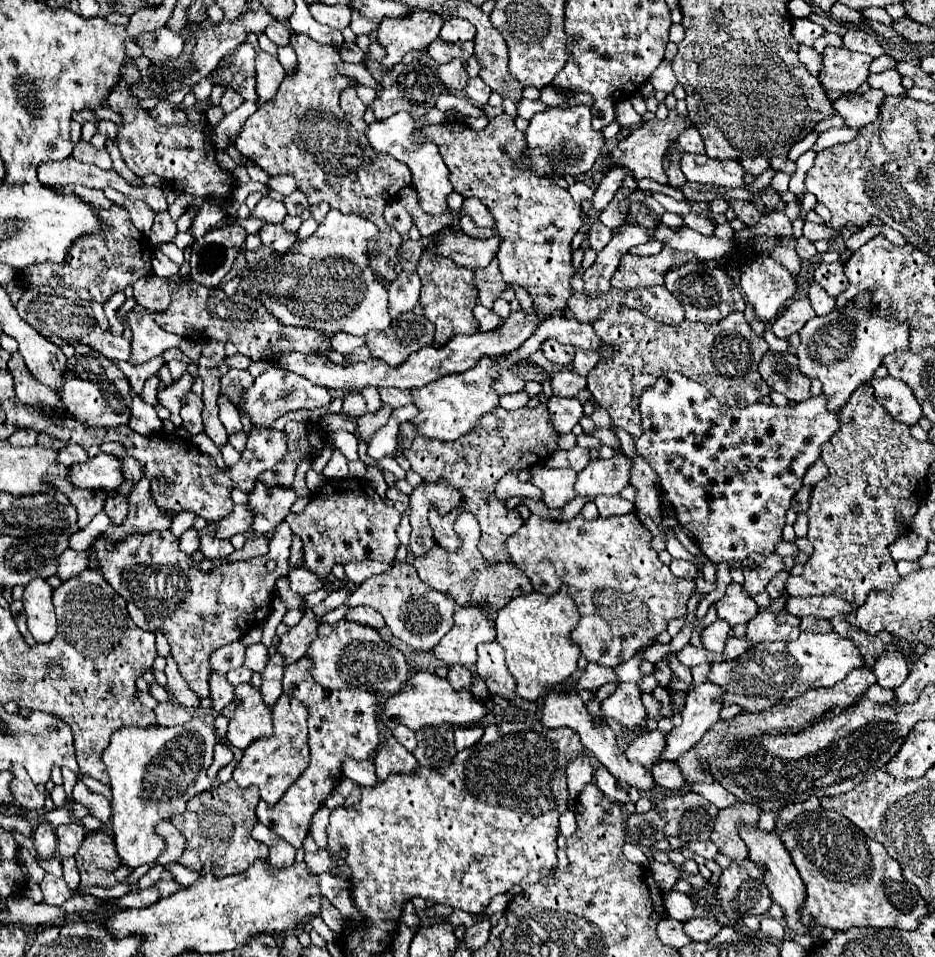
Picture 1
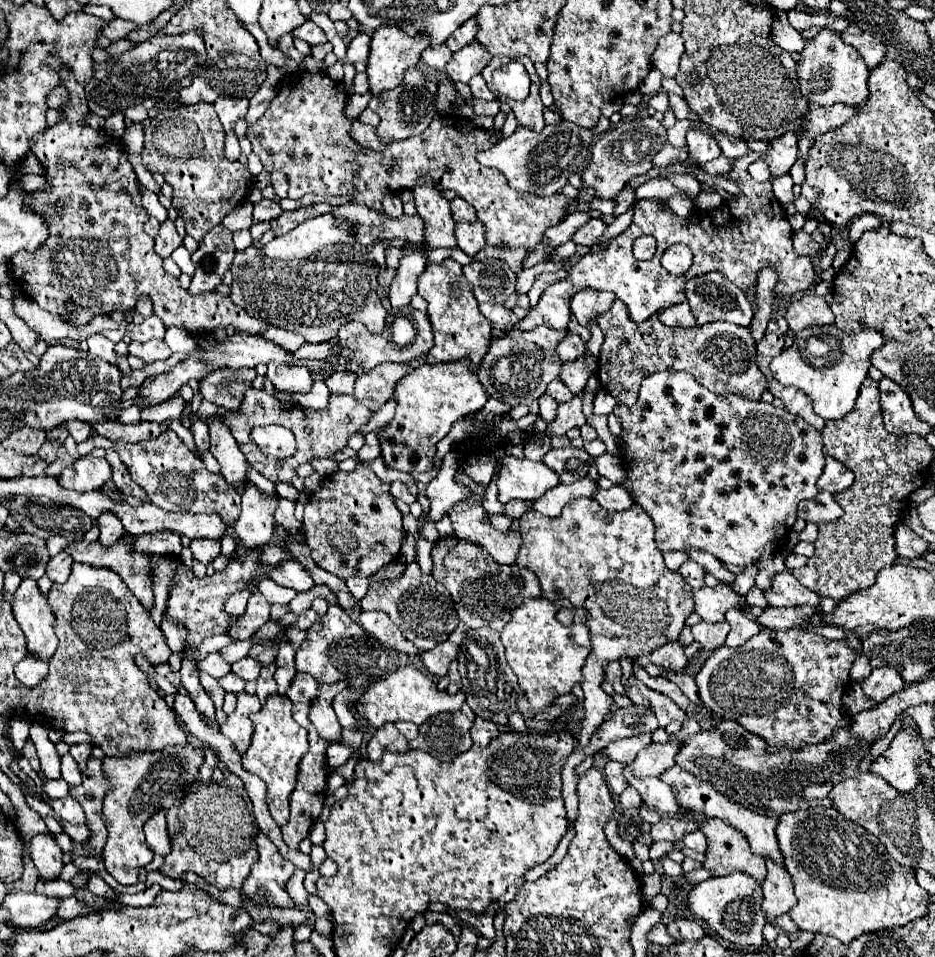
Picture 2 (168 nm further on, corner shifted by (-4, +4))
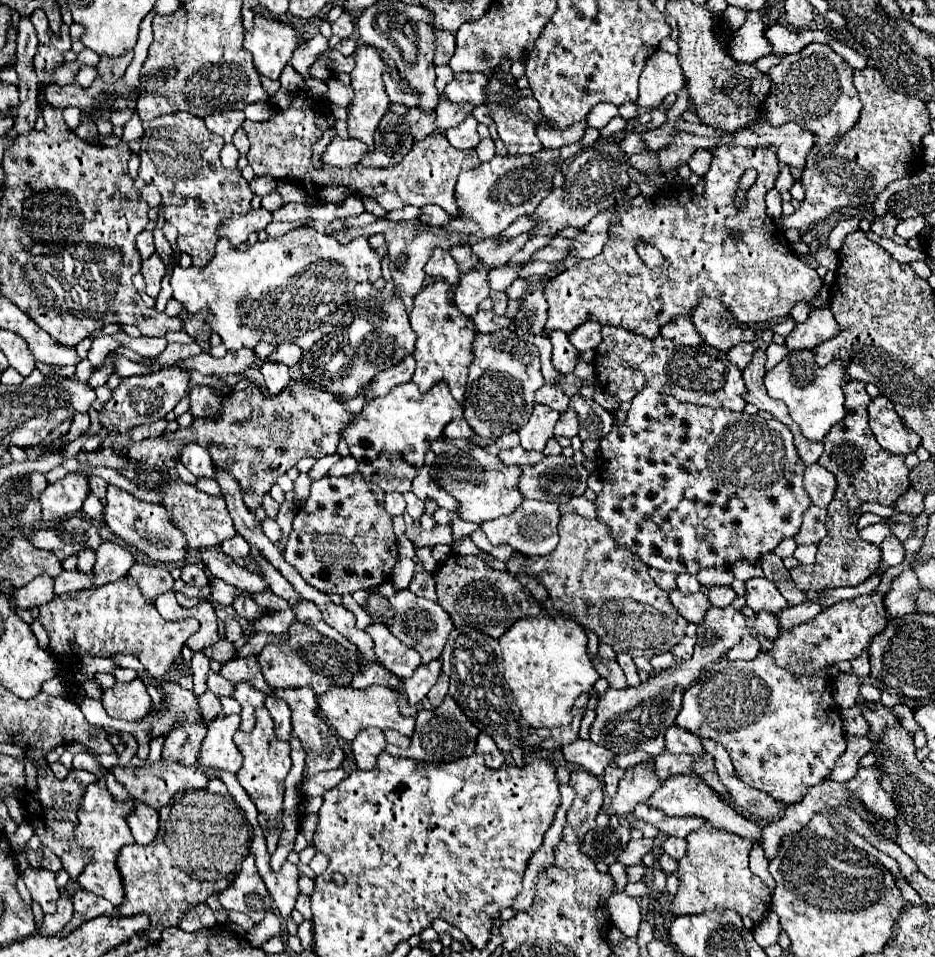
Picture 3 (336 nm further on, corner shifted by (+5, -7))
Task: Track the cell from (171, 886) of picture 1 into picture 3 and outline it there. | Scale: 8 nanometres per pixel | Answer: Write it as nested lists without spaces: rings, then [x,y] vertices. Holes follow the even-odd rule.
[[[76,892],[74,894],[74,918],[70,920],[70,924],[64,926],[64,930],[58,936],[68,936],[72,934],[80,924],[84,924],[86,920],[92,920],[96,916],[114,916],[116,914],[116,906],[108,904],[108,900],[100,898],[100,896],[92,896],[92,892]]]

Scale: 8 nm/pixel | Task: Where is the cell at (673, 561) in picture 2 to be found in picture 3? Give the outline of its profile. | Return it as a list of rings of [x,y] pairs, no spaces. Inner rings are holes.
[[[650,568],[650,576],[652,580],[666,592],[670,592],[670,588],[676,586],[676,574],[668,574],[668,572],[660,572],[660,570],[654,570]]]

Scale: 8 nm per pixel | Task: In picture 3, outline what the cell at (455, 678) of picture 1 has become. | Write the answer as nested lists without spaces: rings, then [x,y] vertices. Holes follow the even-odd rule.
[[[442,672],[440,674],[440,678],[438,678],[438,684],[434,684],[432,686],[432,690],[428,692],[428,700],[430,700],[430,704],[436,708],[436,706],[440,706],[442,704],[442,700],[446,698],[446,694],[448,694],[448,682],[450,682],[450,678]]]

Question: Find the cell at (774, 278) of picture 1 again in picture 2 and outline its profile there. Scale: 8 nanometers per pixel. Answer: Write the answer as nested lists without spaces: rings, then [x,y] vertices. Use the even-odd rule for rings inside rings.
[[[765,267],[757,273],[757,283],[755,283],[755,317],[751,321],[751,333],[757,341],[763,339],[765,335],[765,325],[771,319],[773,313],[773,301],[775,301],[775,285],[777,285],[777,271],[771,267]]]

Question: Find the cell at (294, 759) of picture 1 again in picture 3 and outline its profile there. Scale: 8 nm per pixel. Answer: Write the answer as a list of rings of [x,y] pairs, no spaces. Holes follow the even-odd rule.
[[[266,708],[256,712],[256,726],[254,726],[254,730],[250,734],[236,732],[234,744],[238,746],[240,754],[244,756],[244,766],[240,768],[236,778],[238,778],[240,786],[248,792],[250,800],[258,808],[258,822],[260,822],[260,828],[264,832],[264,836],[266,836],[268,852],[272,854],[276,850],[276,846],[278,846],[278,836],[280,836],[280,828],[282,828],[284,780],[286,780],[286,776],[290,772],[290,766],[292,766],[290,744],[276,738],[272,716],[270,716],[270,712]]]

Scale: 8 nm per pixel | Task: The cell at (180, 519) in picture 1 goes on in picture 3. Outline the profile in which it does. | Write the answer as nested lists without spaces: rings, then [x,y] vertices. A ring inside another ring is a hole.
[[[104,542],[96,552],[92,586],[98,588],[118,578],[124,578],[132,568],[132,564],[134,564],[134,556],[132,552],[128,552],[128,548],[118,546],[114,542]]]

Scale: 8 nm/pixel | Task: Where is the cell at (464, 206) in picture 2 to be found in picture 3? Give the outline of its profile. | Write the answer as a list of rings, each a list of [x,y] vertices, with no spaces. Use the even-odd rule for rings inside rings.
[[[428,204],[428,206],[420,208],[420,220],[430,226],[440,226],[440,224],[444,224],[444,220],[448,220],[448,214],[440,206]]]

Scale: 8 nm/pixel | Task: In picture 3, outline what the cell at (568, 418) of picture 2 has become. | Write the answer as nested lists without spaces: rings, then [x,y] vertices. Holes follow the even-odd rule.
[[[568,408],[564,414],[560,414],[554,436],[566,436],[566,438],[578,436],[578,420],[576,420],[576,412],[572,412],[572,408]]]

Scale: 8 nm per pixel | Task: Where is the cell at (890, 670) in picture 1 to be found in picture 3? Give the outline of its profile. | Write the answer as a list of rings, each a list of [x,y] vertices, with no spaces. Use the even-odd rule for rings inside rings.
[[[860,702],[854,704],[852,708],[840,710],[840,716],[842,716],[842,730],[846,736],[864,736],[868,732],[868,722],[860,712]]]

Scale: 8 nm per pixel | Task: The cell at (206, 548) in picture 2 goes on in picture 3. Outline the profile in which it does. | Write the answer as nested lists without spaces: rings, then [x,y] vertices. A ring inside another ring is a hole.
[[[186,564],[184,568],[182,568],[182,576],[180,576],[186,584],[190,584],[190,586],[196,586],[196,588],[204,588],[206,584],[208,584],[208,578],[206,578],[206,574],[204,574],[204,570],[200,568],[200,566],[196,566],[196,564]]]

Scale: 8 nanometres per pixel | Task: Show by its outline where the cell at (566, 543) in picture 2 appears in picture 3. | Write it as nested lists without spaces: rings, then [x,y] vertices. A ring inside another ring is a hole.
[[[570,514],[560,518],[558,532],[560,542],[552,554],[526,558],[516,552],[516,556],[506,564],[512,576],[518,572],[538,576],[542,586],[548,590],[548,602],[544,604],[546,610],[554,608],[576,616],[584,630],[594,630],[600,642],[606,642],[616,652],[626,652],[632,658],[652,658],[670,652],[672,646],[682,640],[688,620],[672,610],[668,594],[654,584],[648,566],[640,564],[640,560],[636,560],[628,550],[612,544],[604,524]]]

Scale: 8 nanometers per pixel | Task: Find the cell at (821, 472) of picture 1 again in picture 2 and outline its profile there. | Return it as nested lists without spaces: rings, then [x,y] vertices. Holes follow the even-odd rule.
[[[829,455],[825,459],[827,459],[825,469],[817,481],[819,489],[825,489],[829,493],[837,493],[837,491],[847,489],[853,483],[853,473],[847,467],[843,467],[837,459],[833,459]]]

